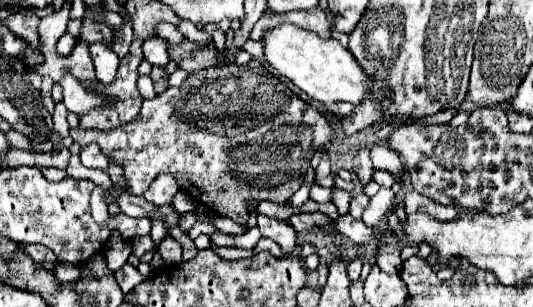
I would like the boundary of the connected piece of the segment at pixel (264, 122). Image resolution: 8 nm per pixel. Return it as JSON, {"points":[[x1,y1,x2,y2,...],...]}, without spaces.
{"points":[[253,59,247,65,227,65,215,67,213,71,197,71,197,75,191,73,181,87,169,87,165,93,143,101,137,119,131,123,109,131,75,127,71,129,71,137,79,145,97,143,101,153,125,171,125,181,129,183,127,191,131,195,143,195,155,175,171,173,179,187,201,207,247,225,249,201,267,199,283,205,303,185,315,151,333,141,333,125,321,111,289,91,263,63]]}

